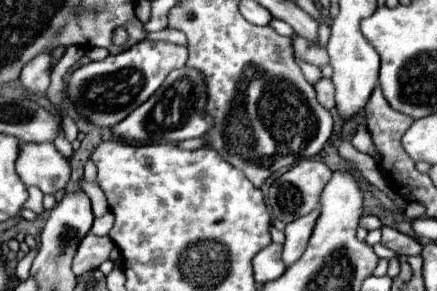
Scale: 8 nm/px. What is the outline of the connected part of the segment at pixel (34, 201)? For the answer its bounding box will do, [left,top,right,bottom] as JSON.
[23,187,43,213]

